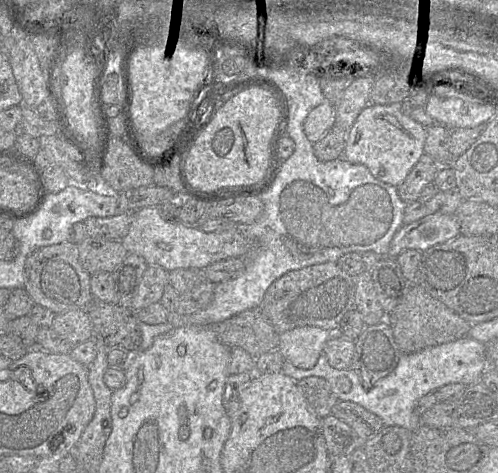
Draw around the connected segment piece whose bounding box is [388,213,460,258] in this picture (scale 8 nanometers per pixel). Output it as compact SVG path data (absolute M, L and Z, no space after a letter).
M434 213L409 224L403 224L394 234L388 256L397 257L408 249L421 252L460 235L455 214Z

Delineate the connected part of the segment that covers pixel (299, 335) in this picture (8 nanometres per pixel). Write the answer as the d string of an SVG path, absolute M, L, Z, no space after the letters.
M313 326L298 327L280 335L278 350L297 368L312 369L334 333Z

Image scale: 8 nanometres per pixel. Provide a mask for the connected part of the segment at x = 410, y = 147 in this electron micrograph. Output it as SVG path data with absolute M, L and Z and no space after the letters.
M401 103L368 104L347 132L342 157L365 165L378 180L398 187L424 154L426 127L402 112Z

